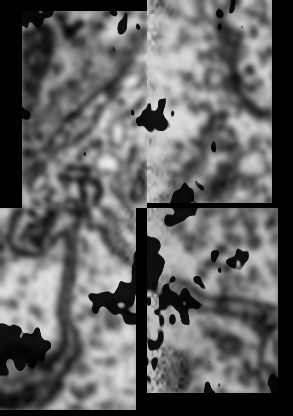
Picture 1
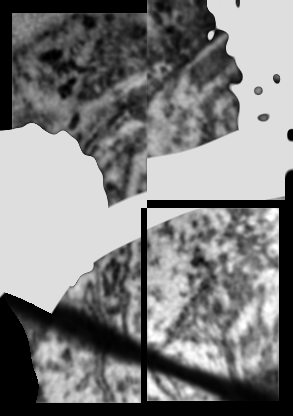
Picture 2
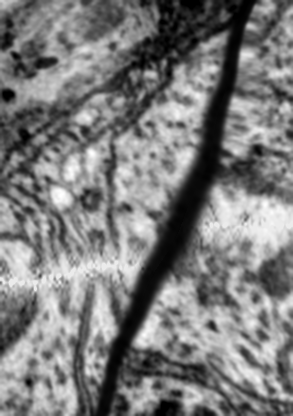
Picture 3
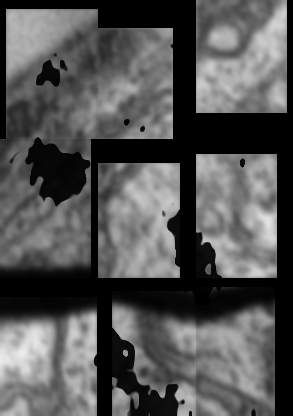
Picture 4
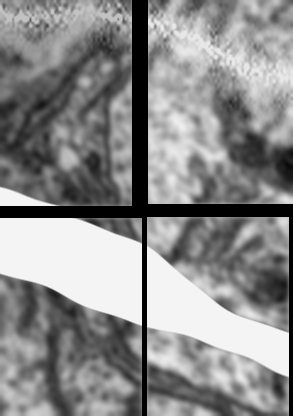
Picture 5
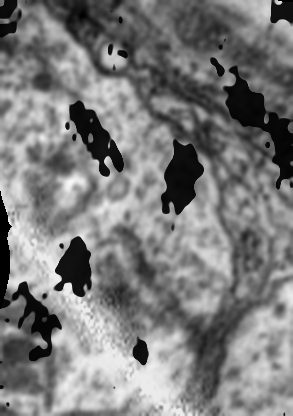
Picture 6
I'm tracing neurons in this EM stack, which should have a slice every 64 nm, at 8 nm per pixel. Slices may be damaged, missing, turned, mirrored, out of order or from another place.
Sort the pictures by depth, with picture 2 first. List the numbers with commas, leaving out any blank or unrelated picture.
2, 5, 3, 1, 4, 6

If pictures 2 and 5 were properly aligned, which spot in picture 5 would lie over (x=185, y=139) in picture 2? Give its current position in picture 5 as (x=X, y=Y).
(x=187, y=96)

